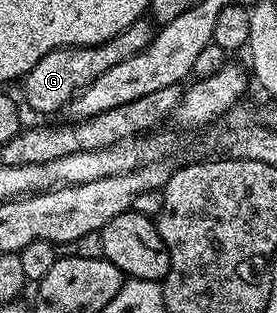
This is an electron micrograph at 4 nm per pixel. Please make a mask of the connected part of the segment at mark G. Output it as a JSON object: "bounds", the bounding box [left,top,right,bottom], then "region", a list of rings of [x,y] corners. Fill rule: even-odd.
{"bounds":[19,18,154,112],"region":[[[142,18],[131,22],[127,30],[119,30],[115,38],[102,44],[51,50],[51,54],[39,58],[39,62],[35,62],[35,66],[31,66],[29,73],[20,81],[19,87],[25,95],[24,107],[29,107],[33,112],[57,112],[60,108],[61,111],[68,109],[69,103],[87,86],[91,86],[95,78],[107,74],[111,66],[119,66],[119,62],[127,62],[127,58],[139,54],[139,50],[149,45],[154,35],[154,25],[148,19]]]}

